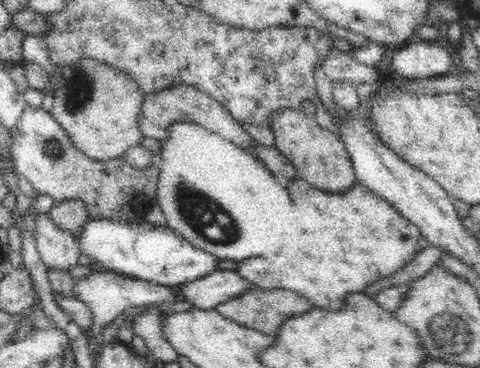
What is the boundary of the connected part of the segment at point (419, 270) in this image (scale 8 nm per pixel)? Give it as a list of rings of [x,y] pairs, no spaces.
[[[434,245],[427,246],[422,253],[418,253],[417,259],[408,265],[408,267],[402,272],[398,272],[392,278],[381,281],[380,284],[373,286],[372,288],[364,289],[362,293],[364,295],[374,296],[382,288],[387,289],[393,286],[402,286],[412,283],[414,279],[420,279],[424,277],[434,264],[440,263],[444,250]]]

